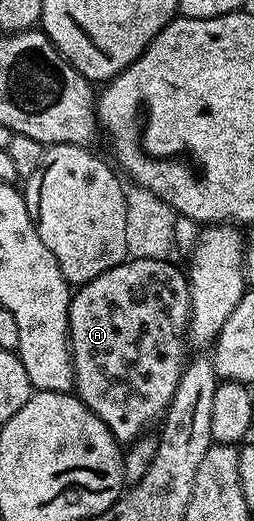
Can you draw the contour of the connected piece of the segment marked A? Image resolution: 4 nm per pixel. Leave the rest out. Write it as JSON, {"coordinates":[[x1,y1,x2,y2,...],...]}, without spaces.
{"coordinates":[[128,258,102,272,102,276,85,282,72,295,68,343,72,346,72,367,76,377,74,393,90,412,105,422,120,444,135,442,163,419,186,365,184,346,188,319,192,316,190,288,187,273,172,262,162,258]]}

